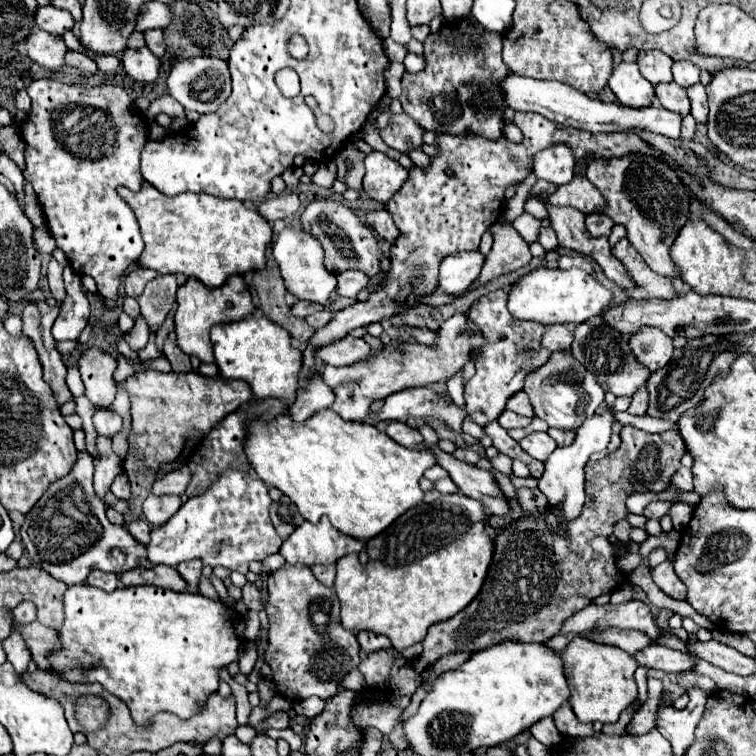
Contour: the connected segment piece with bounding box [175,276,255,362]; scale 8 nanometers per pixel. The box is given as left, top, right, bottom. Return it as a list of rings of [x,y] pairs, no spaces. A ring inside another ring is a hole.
[[[231,276],[219,288],[207,288],[197,278],[189,278],[177,290],[177,312],[175,312],[177,344],[185,354],[195,354],[201,362],[213,362],[213,348],[211,348],[211,340],[209,340],[211,326],[221,324],[221,322],[243,320],[249,314],[253,314],[253,310],[255,310],[253,296],[251,296],[249,286],[245,284],[243,276]]]

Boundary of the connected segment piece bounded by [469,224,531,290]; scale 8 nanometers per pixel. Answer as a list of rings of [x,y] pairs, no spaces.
[[[495,224],[491,226],[493,230],[493,248],[487,254],[487,262],[479,274],[479,278],[469,286],[471,290],[483,286],[485,282],[519,270],[521,266],[525,266],[531,260],[531,252],[529,252],[529,244],[517,234],[517,230],[511,224]]]

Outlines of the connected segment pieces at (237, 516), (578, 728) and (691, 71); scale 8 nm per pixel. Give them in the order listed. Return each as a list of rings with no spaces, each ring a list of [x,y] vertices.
[[[227,470],[223,476],[197,498],[189,498],[175,516],[163,526],[151,530],[151,542],[147,544],[147,558],[151,564],[177,566],[183,560],[201,558],[209,566],[225,566],[247,574],[247,566],[253,560],[263,560],[269,554],[279,552],[281,542],[269,518],[271,498],[267,486],[255,476],[239,470]]]
[[[567,702],[561,704],[561,708],[553,714],[553,720],[555,720],[557,730],[565,736],[575,736],[575,738],[577,736],[593,736],[593,724],[579,722]]]
[[[673,62],[673,80],[683,86],[683,88],[689,88],[691,84],[697,84],[699,82],[699,68],[691,62]]]

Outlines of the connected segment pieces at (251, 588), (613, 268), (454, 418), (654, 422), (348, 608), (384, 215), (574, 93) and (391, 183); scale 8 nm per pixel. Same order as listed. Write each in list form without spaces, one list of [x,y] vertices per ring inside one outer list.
[[[247,582],[242,588],[243,602],[250,610],[259,612],[262,609],[260,597],[260,591],[254,583]]]
[[[547,204],[547,212],[549,212],[551,228],[557,234],[559,246],[593,258],[601,266],[605,276],[611,282],[619,284],[621,288],[635,286],[635,284],[631,284],[631,280],[629,280],[625,268],[619,264],[619,260],[615,260],[615,256],[611,256],[607,236],[595,238],[587,232],[585,214],[581,214],[575,208],[561,208],[561,206],[549,206],[549,204]]]
[[[407,388],[403,392],[387,396],[381,412],[377,414],[377,424],[383,420],[401,420],[415,418],[417,422],[423,422],[425,418],[439,418],[445,424],[463,424],[465,412],[453,404],[451,400],[445,400],[443,394],[431,390],[431,388]]]
[[[613,410],[613,414],[622,425],[629,424],[649,433],[660,433],[669,429],[679,431],[678,424],[667,419],[653,418],[649,415],[635,416],[628,412],[617,412],[615,410]]]
[[[463,494],[441,496],[431,504],[419,504],[399,516],[391,528],[383,530],[379,536],[367,542],[369,562],[361,566],[355,554],[347,554],[337,560],[337,580],[335,594],[341,602],[341,624],[347,630],[361,632],[373,630],[387,636],[397,652],[421,642],[431,624],[443,622],[463,610],[481,590],[487,570],[493,560],[495,544],[485,532],[487,512],[481,502],[471,500]]]
[[[369,210],[369,212],[367,212],[367,224],[369,224],[381,238],[385,238],[385,240],[389,240],[389,242],[393,242],[393,240],[397,238],[397,234],[399,234],[399,230],[397,230],[397,226],[393,224],[393,218],[391,218],[391,214],[389,214],[387,210]]]
[[[509,74],[505,80],[499,82],[499,88],[503,92],[503,100],[509,108],[521,110],[521,112],[537,112],[545,116],[551,122],[559,122],[565,126],[573,126],[587,132],[633,132],[633,130],[649,130],[653,134],[661,134],[667,138],[677,140],[679,138],[679,114],[665,110],[665,108],[627,108],[621,104],[609,104],[601,102],[597,98],[589,98],[583,92],[557,82],[557,80],[533,80]]]
[[[371,152],[365,158],[365,176],[363,176],[363,192],[375,202],[387,204],[393,194],[407,180],[407,170],[385,156],[383,152]]]

